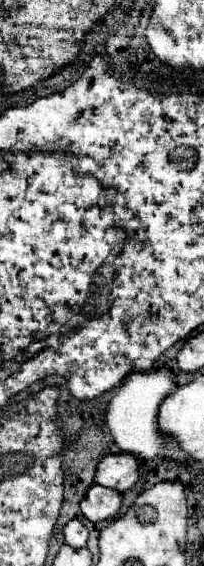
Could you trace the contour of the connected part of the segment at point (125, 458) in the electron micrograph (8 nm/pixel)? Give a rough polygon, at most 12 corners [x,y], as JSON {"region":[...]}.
{"region":[[105,455],[95,483],[123,493],[135,485],[137,459]]}

